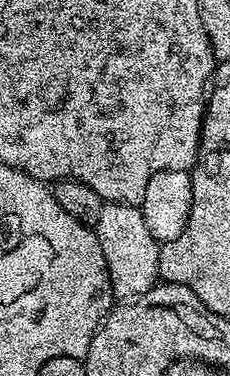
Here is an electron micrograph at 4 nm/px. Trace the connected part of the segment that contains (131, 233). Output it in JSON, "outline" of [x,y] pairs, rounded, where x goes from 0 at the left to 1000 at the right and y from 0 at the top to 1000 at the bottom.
{"outline":[[[517,537],[457,540],[400,609],[448,668],[452,697],[470,710],[474,755],[500,801],[526,806],[583,801],[609,785],[635,782],[691,742],[700,657],[635,606],[604,551],[522,545]]]}

